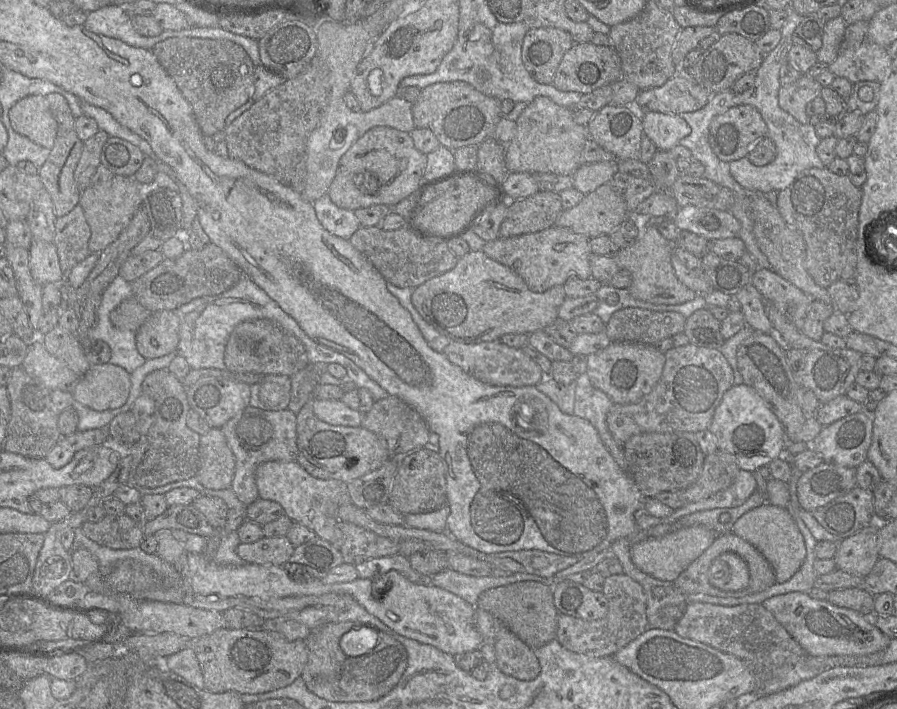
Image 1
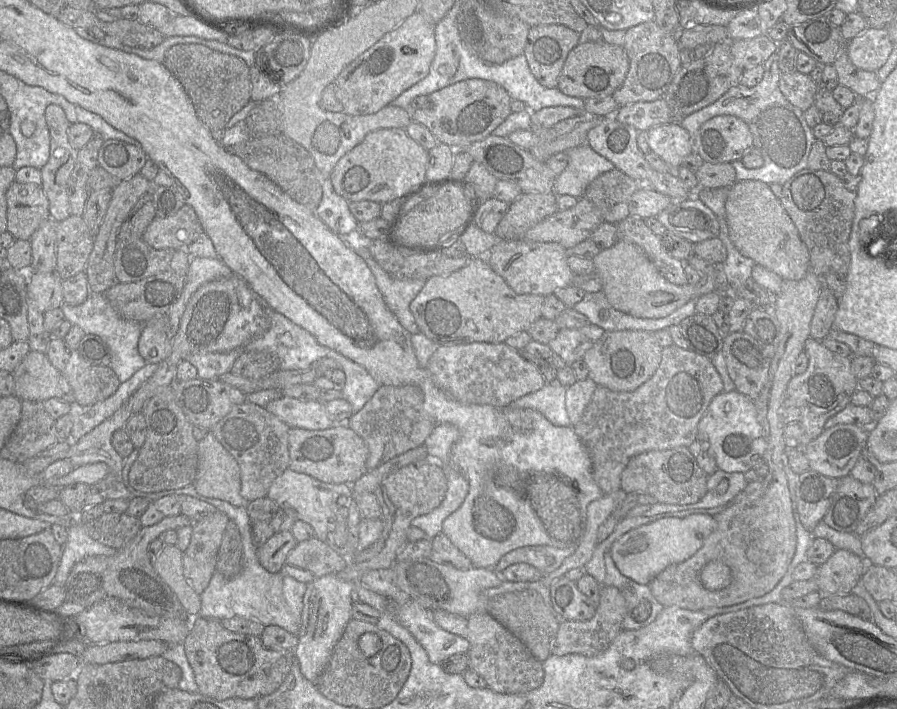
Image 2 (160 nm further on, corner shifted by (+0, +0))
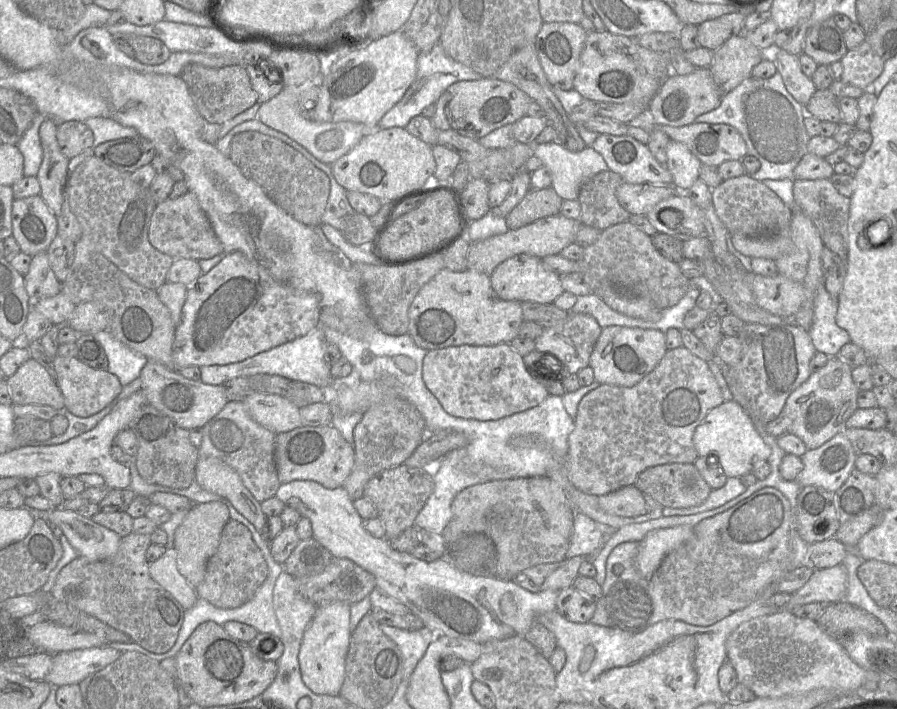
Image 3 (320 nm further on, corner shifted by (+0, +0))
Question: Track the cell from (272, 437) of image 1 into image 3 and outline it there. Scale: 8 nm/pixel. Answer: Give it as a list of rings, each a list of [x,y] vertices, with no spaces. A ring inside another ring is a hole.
[[[230,401],[202,427],[202,442],[198,447],[201,457],[216,457],[233,468],[244,486],[258,501],[276,495],[281,483],[275,462],[276,433],[256,422],[242,401]]]

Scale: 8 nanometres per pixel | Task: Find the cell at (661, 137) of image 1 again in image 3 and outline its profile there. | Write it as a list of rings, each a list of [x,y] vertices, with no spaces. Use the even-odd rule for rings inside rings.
[[[670,140],[667,148],[667,170],[672,174],[673,187],[677,192],[685,192],[699,179],[702,163],[682,143]]]

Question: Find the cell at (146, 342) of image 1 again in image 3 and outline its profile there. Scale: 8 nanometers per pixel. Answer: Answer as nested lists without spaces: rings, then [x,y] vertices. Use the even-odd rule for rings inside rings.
[[[151,359],[147,360],[140,378],[141,389],[145,392],[147,403],[187,430],[202,428],[229,402],[224,385],[210,385],[200,380],[187,379],[178,371]]]

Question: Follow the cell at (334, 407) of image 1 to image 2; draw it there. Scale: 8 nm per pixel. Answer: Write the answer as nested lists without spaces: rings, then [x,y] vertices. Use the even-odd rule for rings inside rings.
[[[281,396],[265,406],[290,428],[323,430],[335,425],[320,400],[302,400]]]

